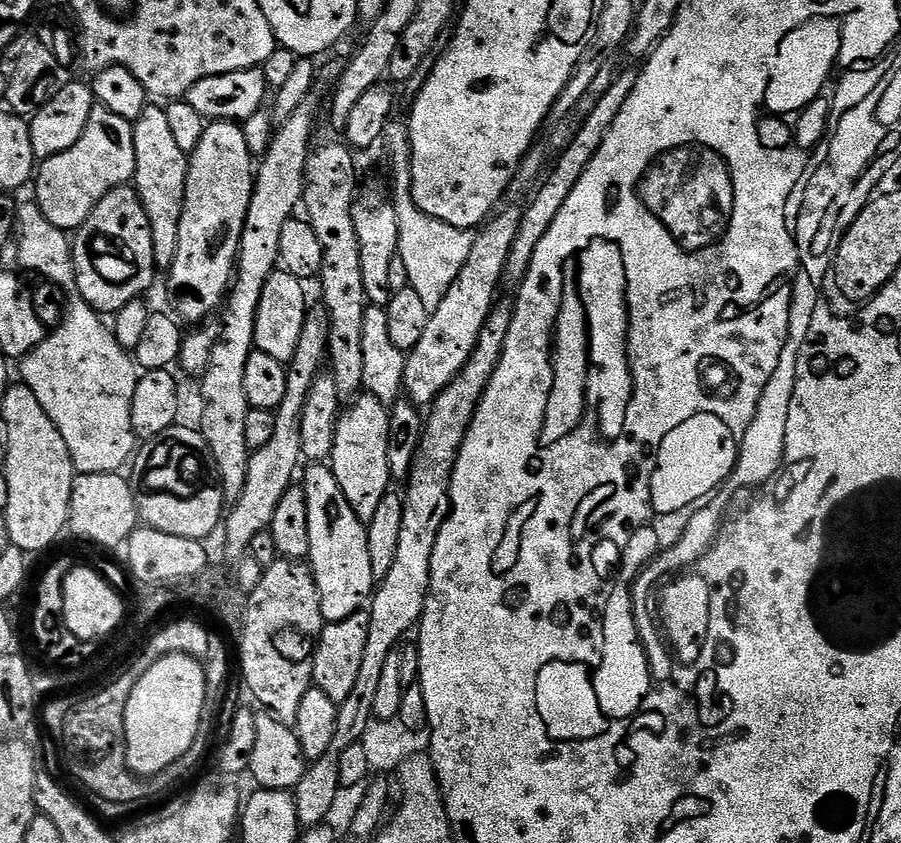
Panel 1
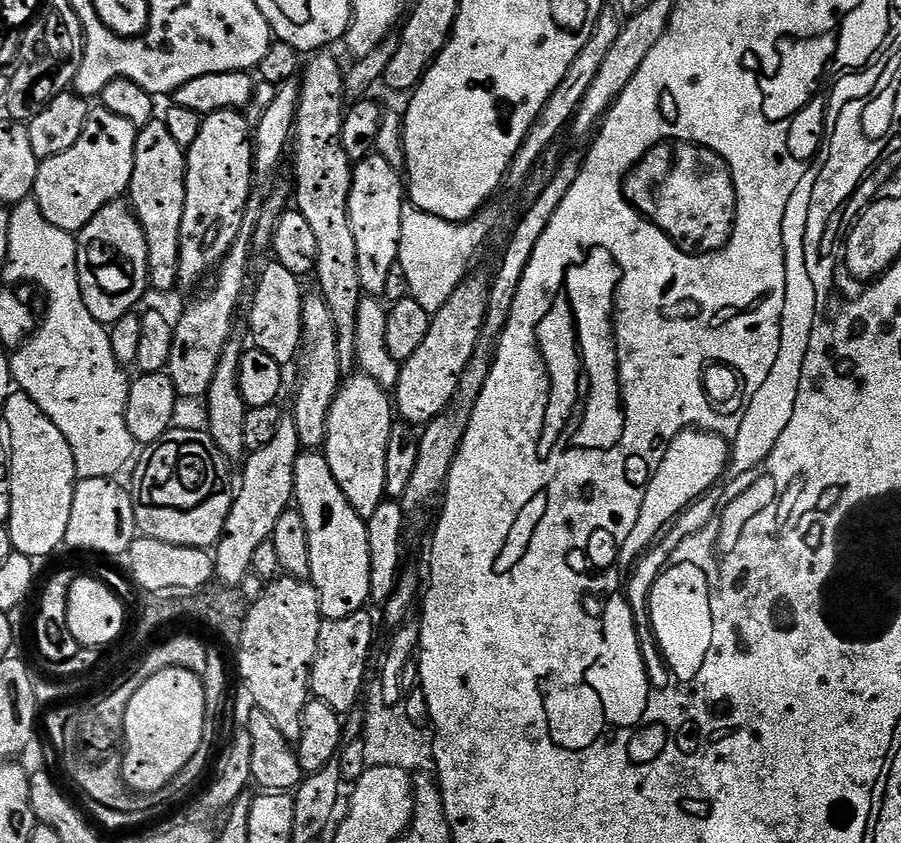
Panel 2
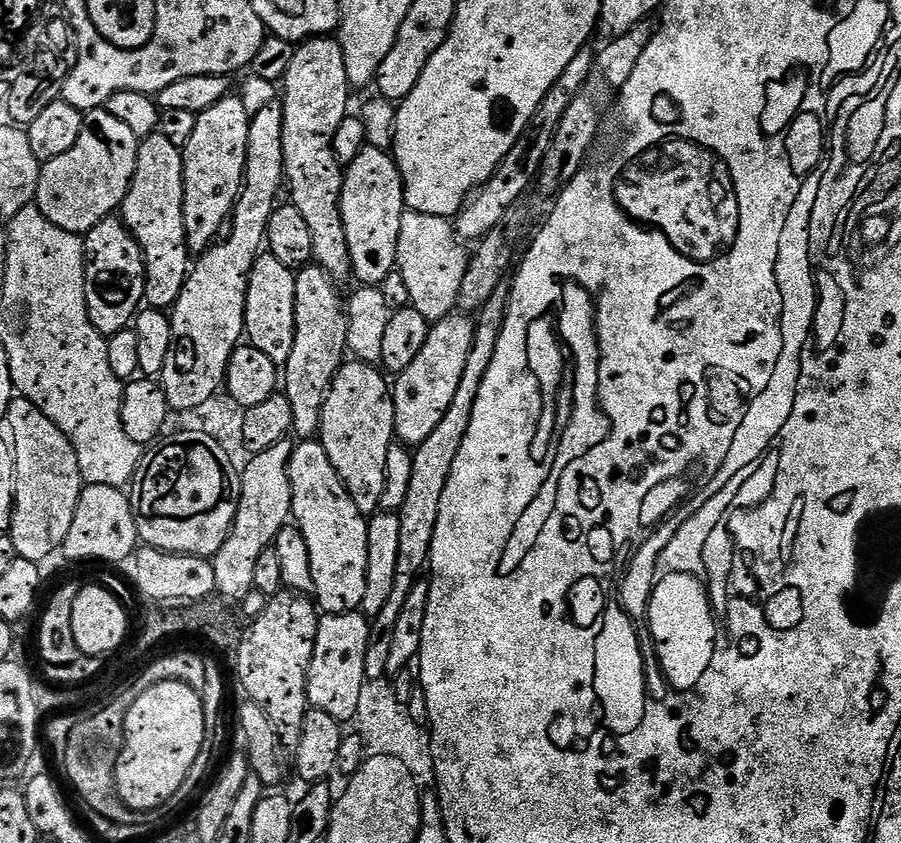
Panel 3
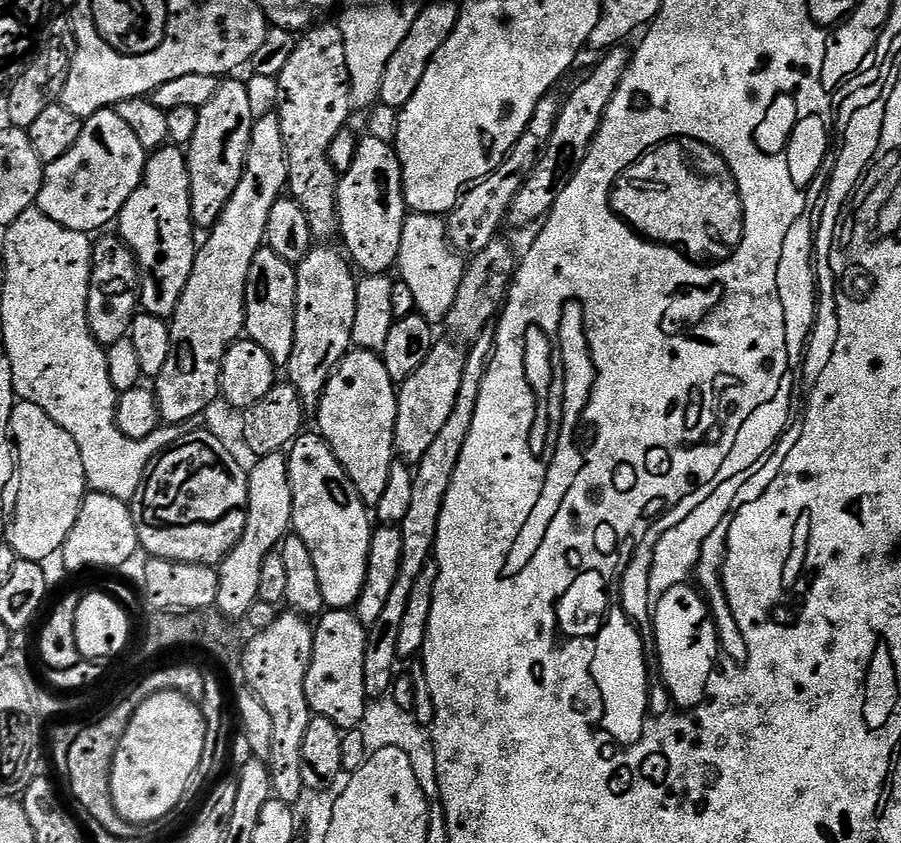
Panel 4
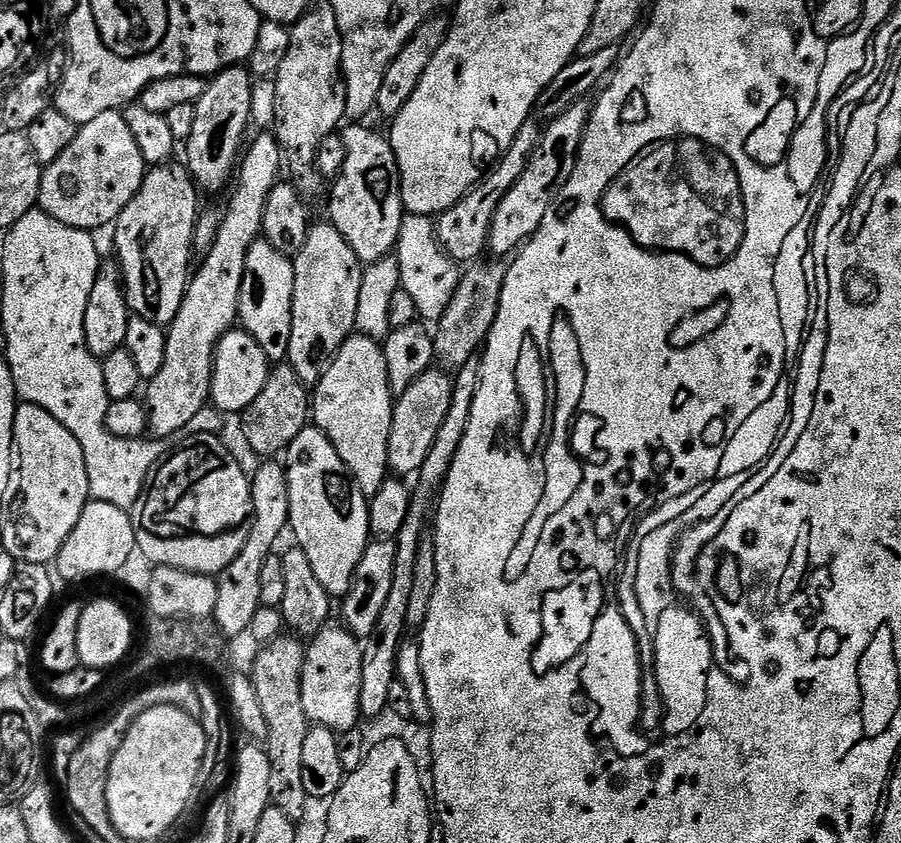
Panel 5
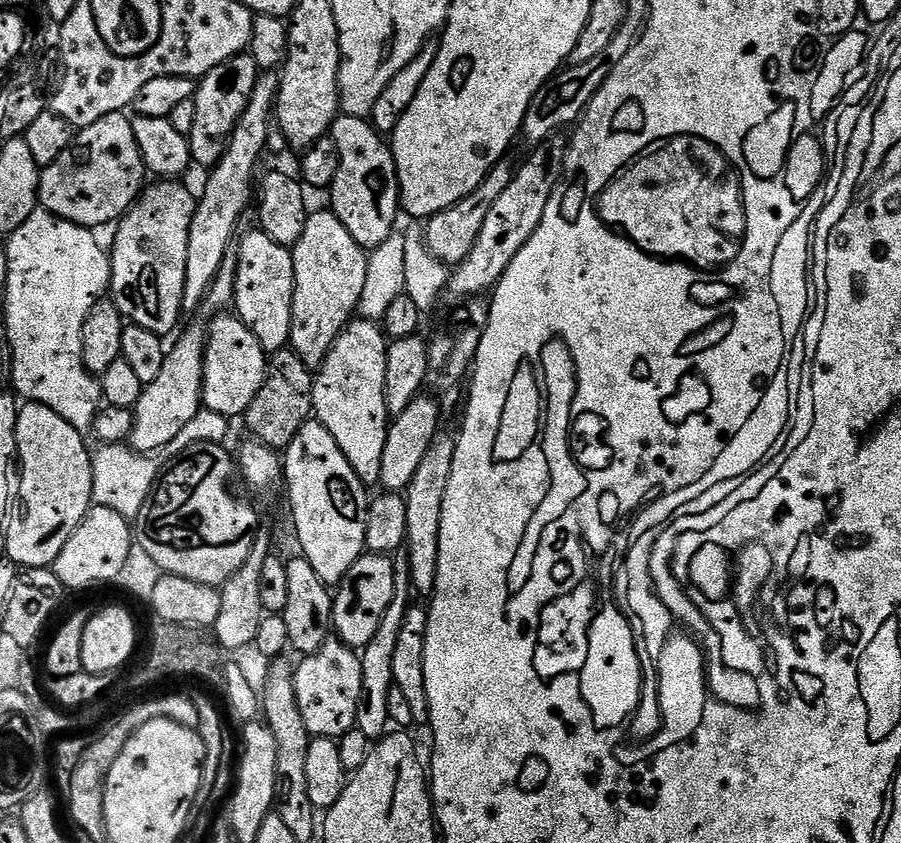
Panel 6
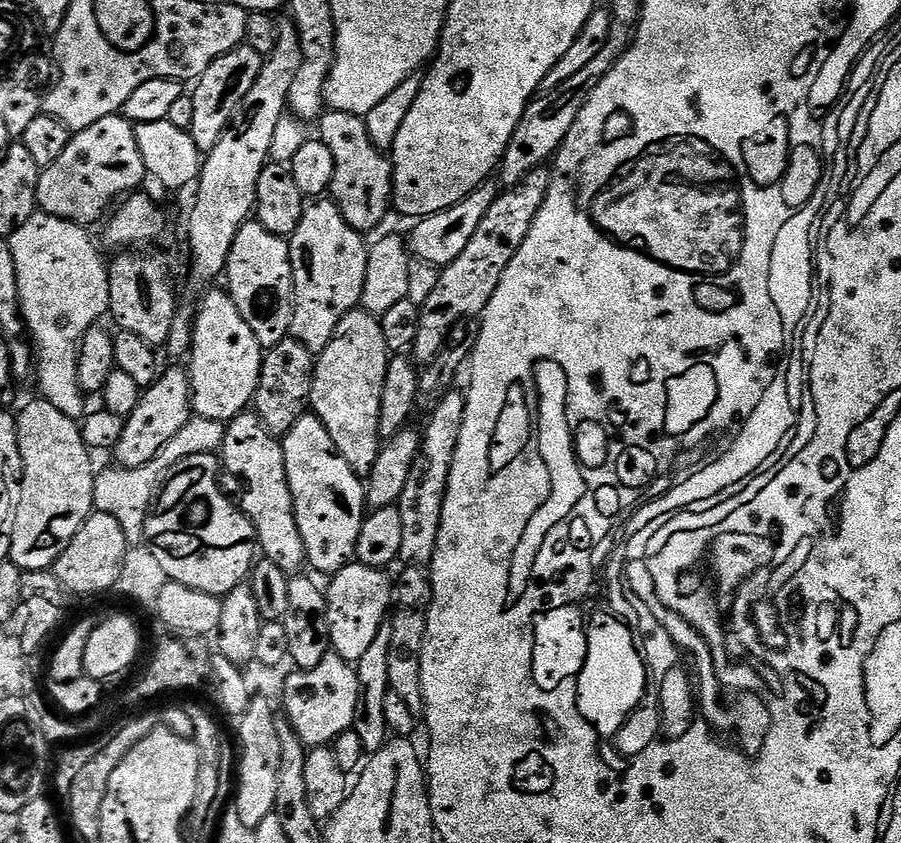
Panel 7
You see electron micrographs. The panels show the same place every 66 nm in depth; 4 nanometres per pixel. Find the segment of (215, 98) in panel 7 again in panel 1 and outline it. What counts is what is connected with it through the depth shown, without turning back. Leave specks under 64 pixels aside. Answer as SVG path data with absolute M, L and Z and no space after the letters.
M231 120L209 123L202 142L188 157L186 198L182 222L178 222L178 254L174 254L174 262L166 272L169 286L176 291L175 315L188 326L207 321L204 319L223 305L234 279L254 179L252 148L240 128Z

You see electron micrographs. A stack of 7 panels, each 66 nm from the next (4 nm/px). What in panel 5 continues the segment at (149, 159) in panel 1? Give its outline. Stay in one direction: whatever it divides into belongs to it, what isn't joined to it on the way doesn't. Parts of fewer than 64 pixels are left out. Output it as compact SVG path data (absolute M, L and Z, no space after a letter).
M176 163L149 167L138 194L134 194L130 206L122 210L114 225L116 252L120 255L118 267L129 313L161 326L172 323L188 289L194 257L192 239L198 219L196 207L201 199L192 173L183 163Z

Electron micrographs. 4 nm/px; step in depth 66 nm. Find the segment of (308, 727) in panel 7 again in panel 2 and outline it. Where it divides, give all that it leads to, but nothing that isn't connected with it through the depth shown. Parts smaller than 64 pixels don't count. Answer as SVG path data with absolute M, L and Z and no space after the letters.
M368 610L355 612L346 618L321 619L318 650L314 654L312 673L308 679L311 695L326 702L330 710L341 714L347 714L356 703L357 707L369 679L368 659L372 656L372 639L375 636L376 628L372 625L372 616Z

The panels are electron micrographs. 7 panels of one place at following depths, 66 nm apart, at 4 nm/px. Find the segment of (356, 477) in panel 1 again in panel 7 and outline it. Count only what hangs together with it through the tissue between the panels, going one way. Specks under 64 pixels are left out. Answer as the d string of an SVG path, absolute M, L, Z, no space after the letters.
M357 310L346 314L338 322L336 337L315 357L316 369L312 375L311 411L326 426L326 434L334 438L336 452L346 458L346 466L354 474L366 478L378 462L382 447L380 438L380 411L382 386L390 353L386 338L382 338L379 319L369 312Z

